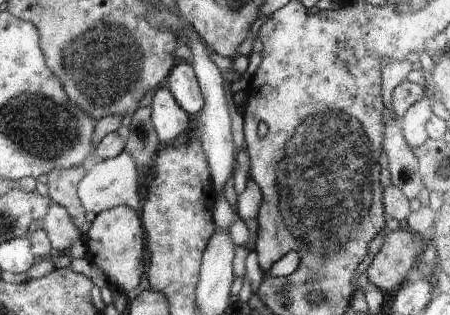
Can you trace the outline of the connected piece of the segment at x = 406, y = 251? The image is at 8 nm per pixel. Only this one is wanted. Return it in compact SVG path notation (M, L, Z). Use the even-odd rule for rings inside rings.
M384 229L386 235L384 237L381 249L375 254L372 263L367 268L368 280L373 285L376 285L381 291L394 292L398 290L404 282L407 282L406 275L408 270L414 266L414 262L420 259L412 233L408 230L398 229L391 231Z

